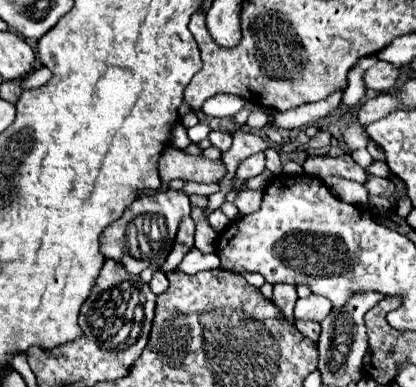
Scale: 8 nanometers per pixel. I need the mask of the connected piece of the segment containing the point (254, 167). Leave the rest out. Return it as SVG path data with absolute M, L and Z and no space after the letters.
M261 152L261 154L253 154L253 156L245 158L237 168L237 176L247 180L247 178L253 178L253 176L261 174L263 170L265 170L265 154Z

